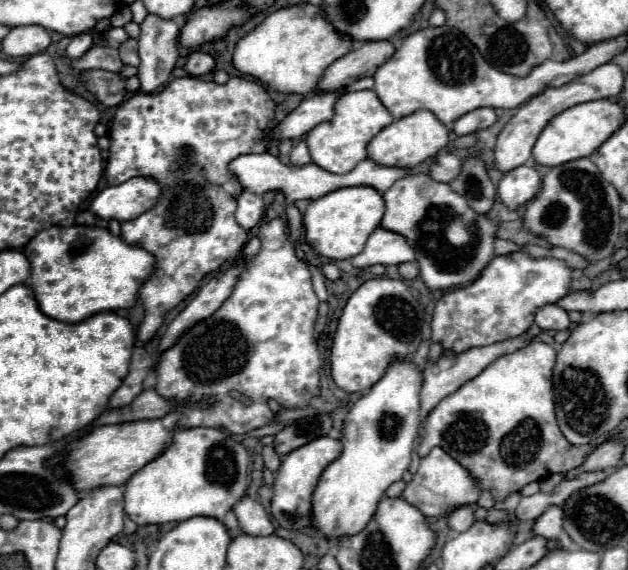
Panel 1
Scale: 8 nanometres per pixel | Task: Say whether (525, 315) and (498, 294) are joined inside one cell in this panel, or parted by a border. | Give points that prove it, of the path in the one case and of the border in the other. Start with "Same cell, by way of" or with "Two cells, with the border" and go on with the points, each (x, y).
Same cell, by way of (510, 303)

